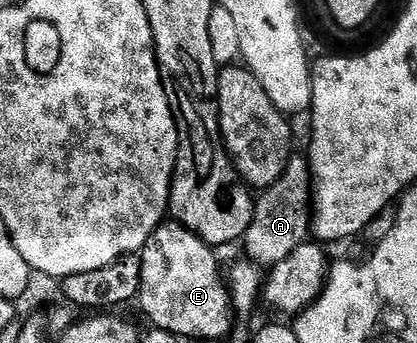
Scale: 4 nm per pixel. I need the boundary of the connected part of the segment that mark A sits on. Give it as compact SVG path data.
M290 156L279 181L254 202L253 219L243 240L248 260L262 269L274 268L308 240L312 228L312 175L306 156Z

